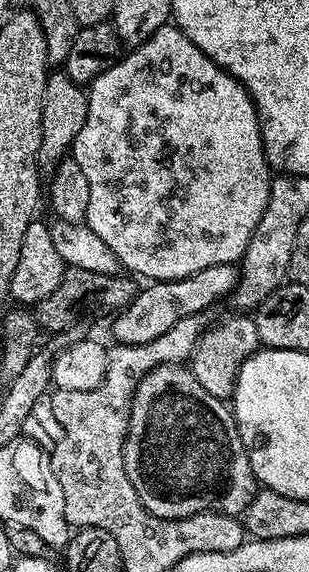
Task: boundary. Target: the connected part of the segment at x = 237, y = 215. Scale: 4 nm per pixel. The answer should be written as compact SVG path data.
M173 23L156 30L156 34L152 34L152 38L148 38L148 42L140 47L129 49L88 86L88 118L84 126L80 126L80 134L76 134L74 139L72 159L80 162L80 170L84 170L84 175L88 178L90 201L84 223L92 230L92 234L96 234L108 245L112 254L116 254L119 265L127 273L135 277L147 276L145 279L150 282L188 278L200 270L208 270L208 266L238 264L248 250L248 242L256 226L260 226L260 218L264 218L270 197L272 169L266 161L254 97L236 77L212 62L212 58L208 58L208 54L204 54L204 50L200 50L200 46L196 46L196 42L188 39Z

